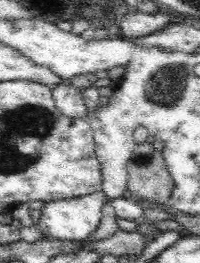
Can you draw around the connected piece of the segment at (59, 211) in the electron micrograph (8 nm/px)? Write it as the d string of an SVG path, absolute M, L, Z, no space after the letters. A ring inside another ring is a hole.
M103 191L91 193L82 197L69 200L46 201L38 206L41 210L41 218L38 223L30 227L20 227L19 232L23 241L36 243L40 238L53 238L60 241L84 242L96 231L100 225L101 209L108 200Z

